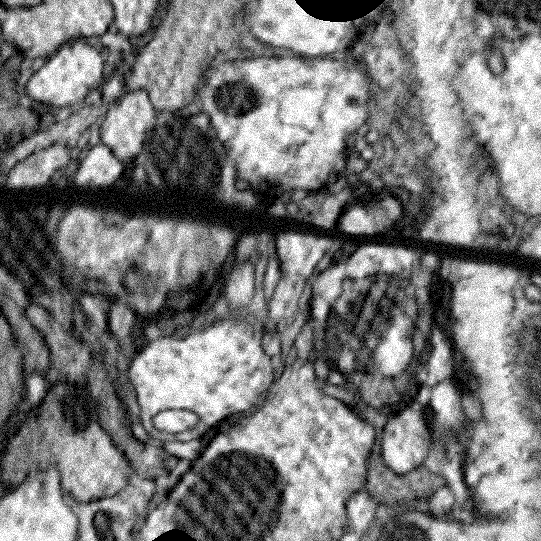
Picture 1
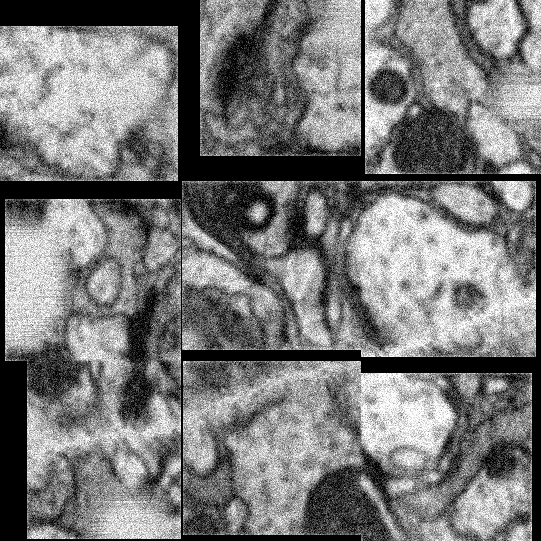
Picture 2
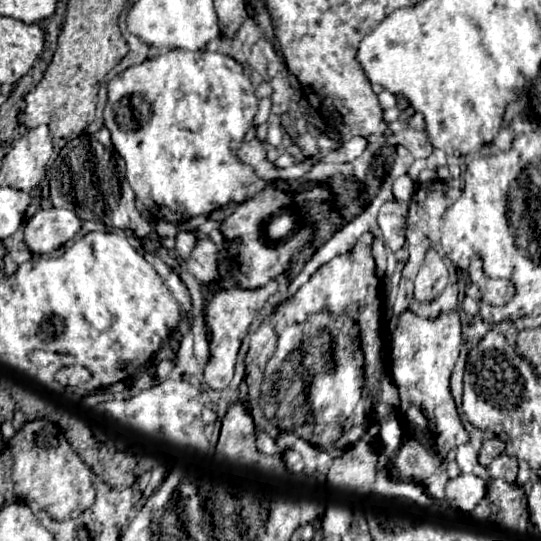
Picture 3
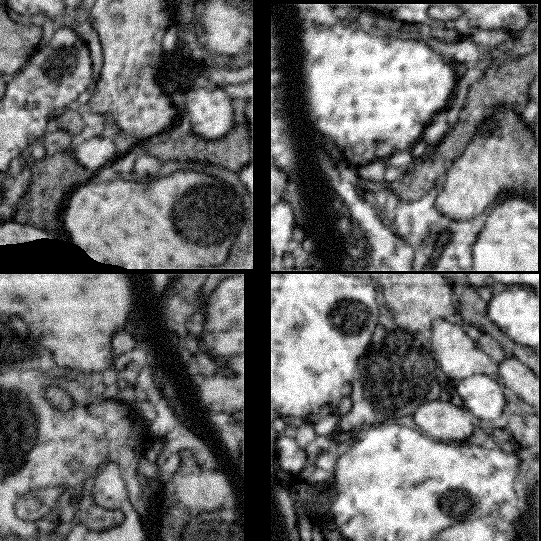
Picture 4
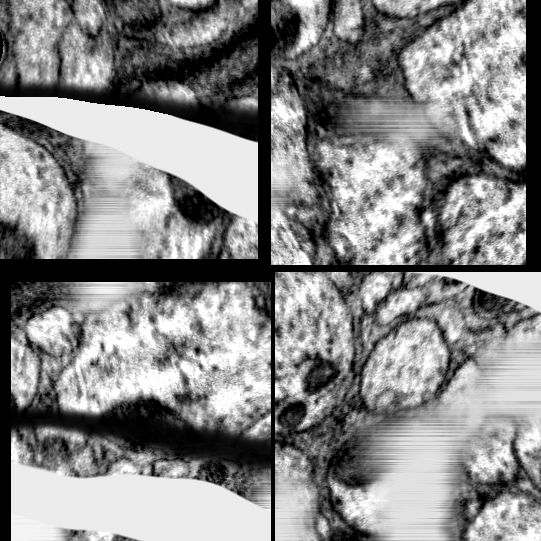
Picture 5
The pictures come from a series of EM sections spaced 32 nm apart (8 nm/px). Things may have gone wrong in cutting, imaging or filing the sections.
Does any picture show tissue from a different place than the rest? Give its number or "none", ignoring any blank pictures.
5

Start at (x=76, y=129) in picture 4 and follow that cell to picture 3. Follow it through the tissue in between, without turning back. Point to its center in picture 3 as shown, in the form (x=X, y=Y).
(x=491, y=449)

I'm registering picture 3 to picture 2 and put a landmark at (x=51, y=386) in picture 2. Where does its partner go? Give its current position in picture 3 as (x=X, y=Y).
(x=505, y=403)

